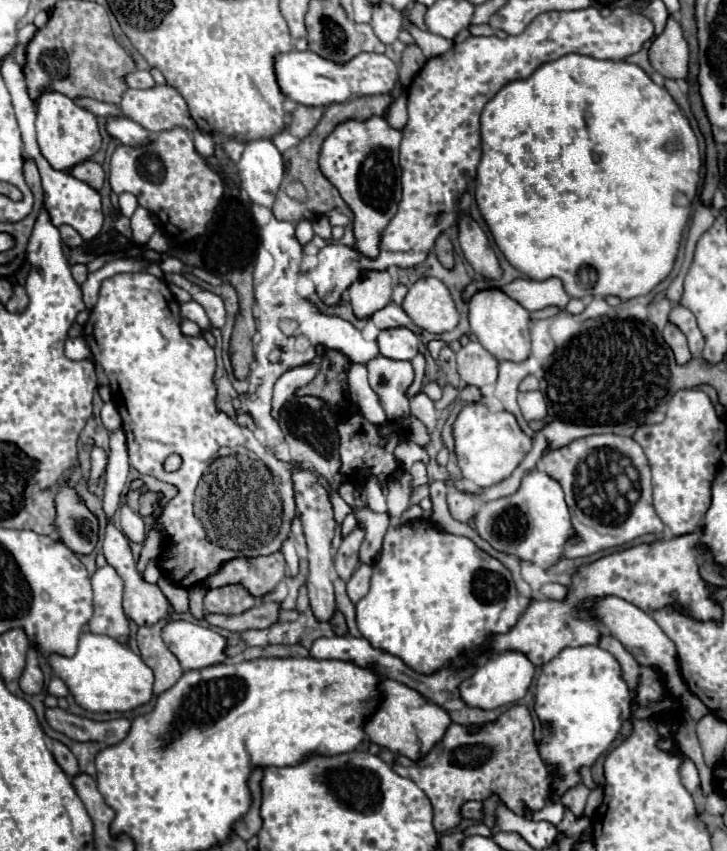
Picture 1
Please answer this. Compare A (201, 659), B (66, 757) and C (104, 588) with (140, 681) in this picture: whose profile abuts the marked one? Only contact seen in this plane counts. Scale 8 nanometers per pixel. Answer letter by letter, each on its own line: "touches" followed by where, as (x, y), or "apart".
A: apart
B: apart
C: touches (106, 635)

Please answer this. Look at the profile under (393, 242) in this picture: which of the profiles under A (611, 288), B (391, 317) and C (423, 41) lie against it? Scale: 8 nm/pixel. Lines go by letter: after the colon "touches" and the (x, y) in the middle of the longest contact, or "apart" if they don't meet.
A: touches (526, 78)
B: apart
C: touches (443, 53)

